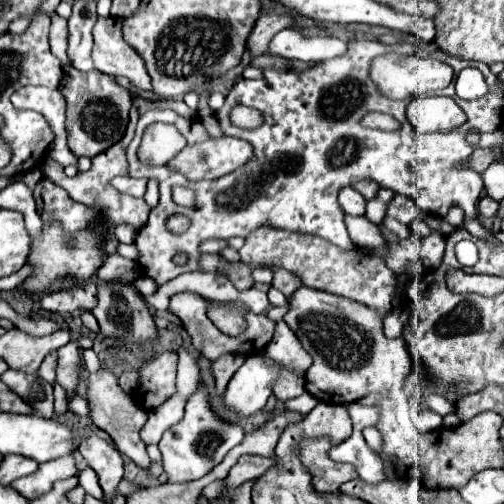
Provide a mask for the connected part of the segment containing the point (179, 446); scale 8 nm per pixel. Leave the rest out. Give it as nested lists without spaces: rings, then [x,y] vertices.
[[[203,386],[187,402],[187,430],[185,434],[169,434],[165,436],[165,444],[159,444],[163,454],[163,468],[167,472],[169,482],[191,482],[209,474],[227,452],[243,440],[243,430],[237,424],[221,422],[207,402],[207,392]]]

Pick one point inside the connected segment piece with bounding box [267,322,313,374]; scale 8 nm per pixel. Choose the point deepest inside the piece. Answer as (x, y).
(284, 346)

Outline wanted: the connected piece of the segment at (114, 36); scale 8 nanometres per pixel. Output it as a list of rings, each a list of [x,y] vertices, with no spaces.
[[[97,18],[93,28],[93,66],[107,76],[125,76],[139,90],[151,90],[151,78],[143,70],[139,54],[123,40],[123,20]]]

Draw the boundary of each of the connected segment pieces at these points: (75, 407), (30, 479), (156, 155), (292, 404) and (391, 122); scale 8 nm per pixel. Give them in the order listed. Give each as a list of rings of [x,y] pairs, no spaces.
[[[79,394],[71,400],[69,408],[71,408],[77,416],[89,416],[89,404],[87,404],[87,400],[83,400]]]
[[[61,456],[59,460],[43,462],[35,474],[15,480],[11,484],[11,488],[15,488],[27,500],[35,500],[35,498],[47,494],[57,480],[69,478],[75,474],[77,474],[77,466],[75,466],[73,456]]]
[[[151,124],[145,128],[138,149],[139,160],[146,165],[161,166],[179,150],[183,150],[187,140],[171,124]]]
[[[305,392],[305,394],[301,394],[293,400],[287,400],[285,410],[295,410],[295,412],[301,412],[301,414],[309,414],[315,408],[315,404],[317,404],[317,400],[311,394]]]
[[[367,112],[363,118],[361,118],[361,124],[365,128],[377,128],[377,130],[399,130],[401,124],[393,118],[393,116],[387,116],[387,114],[379,114],[379,112]]]

